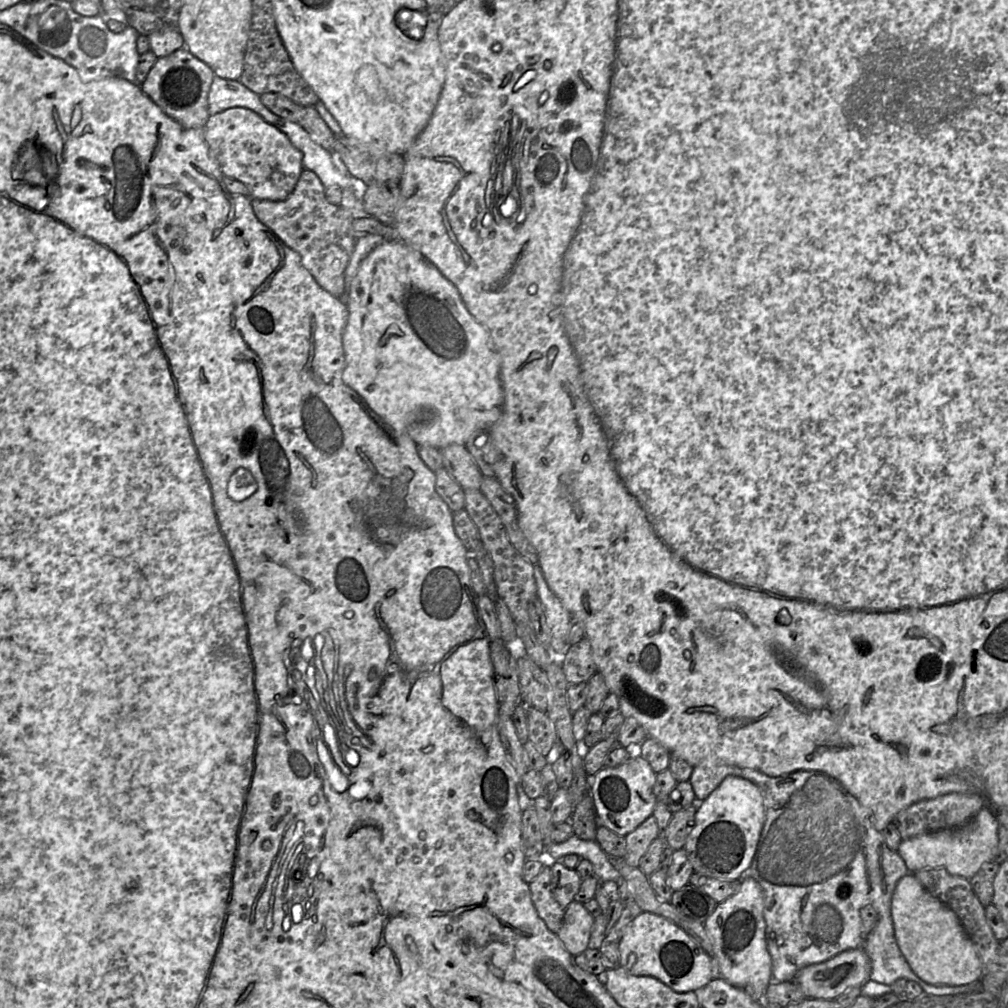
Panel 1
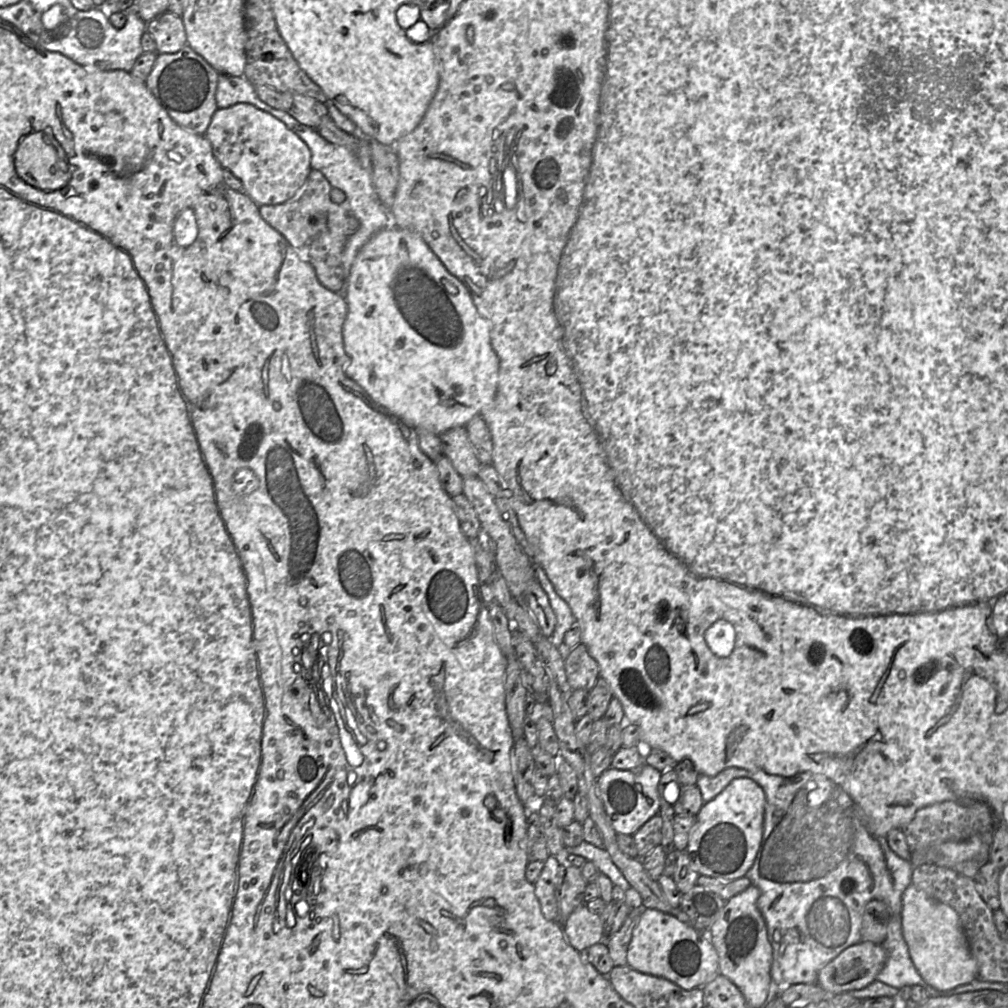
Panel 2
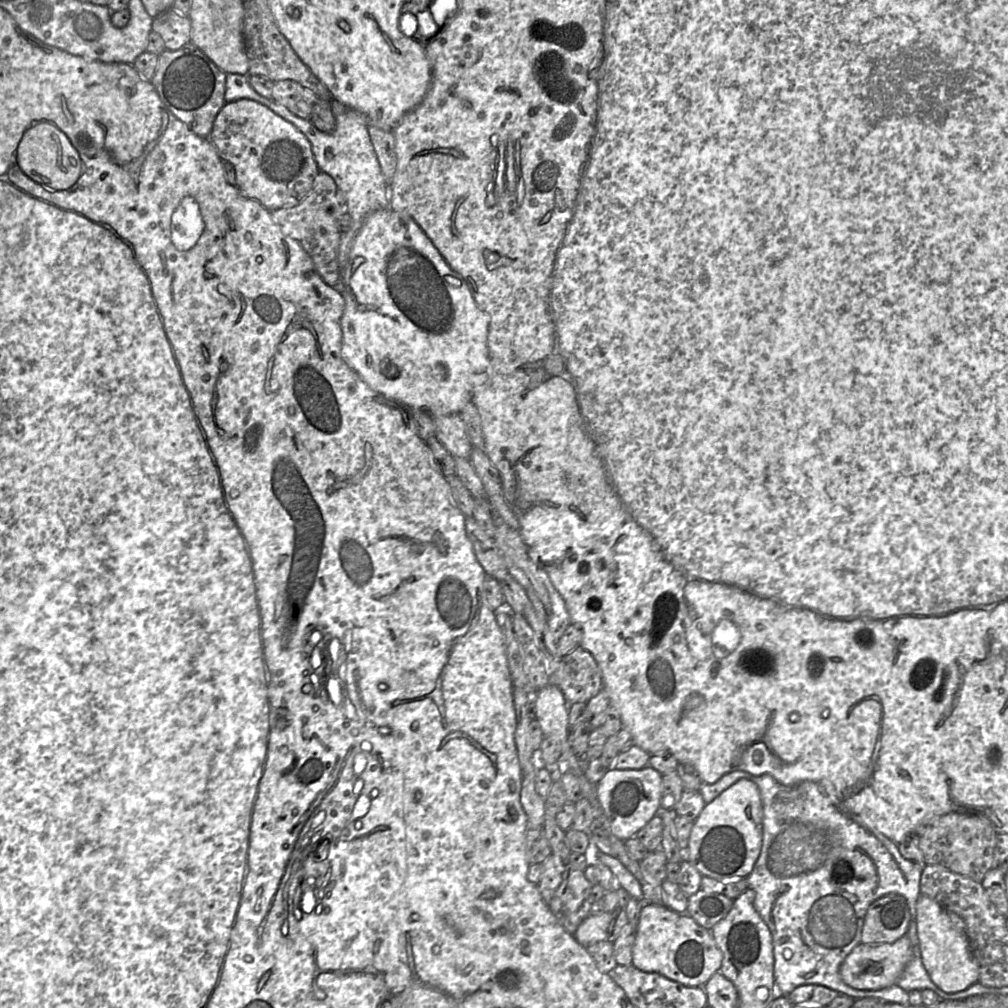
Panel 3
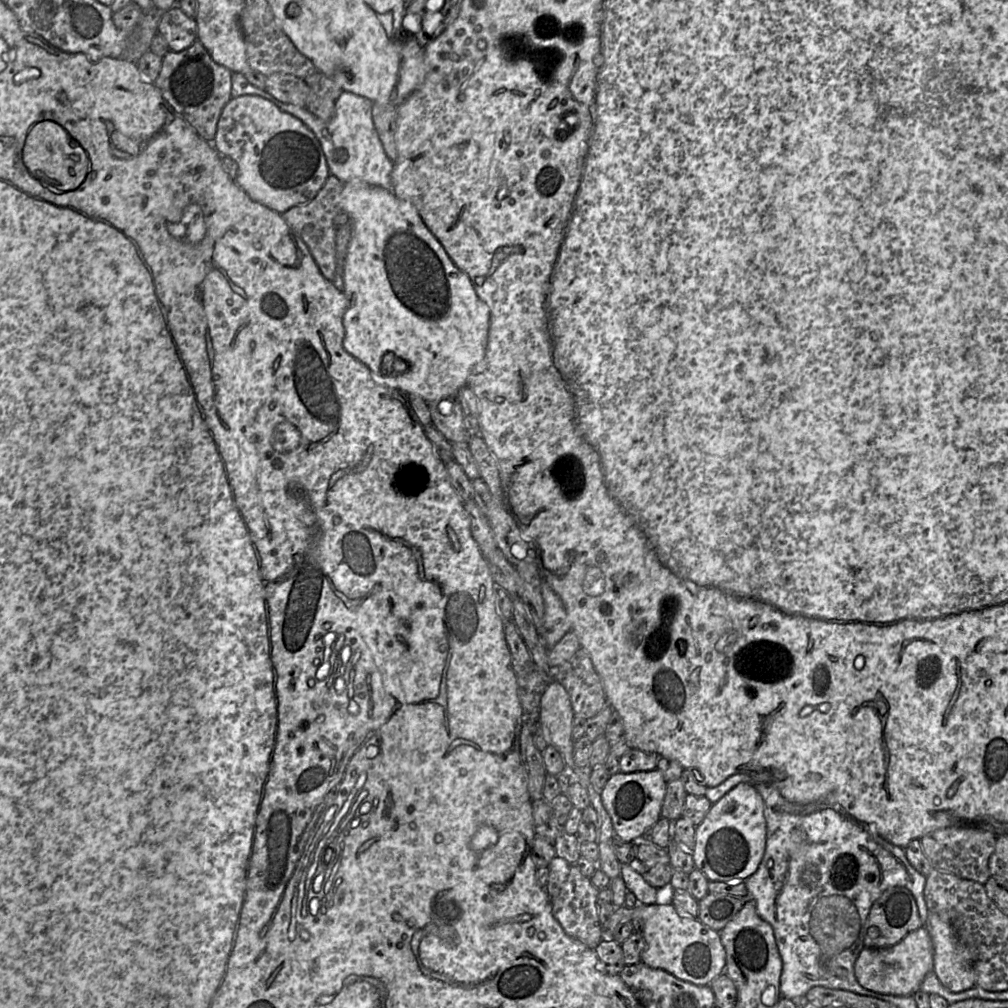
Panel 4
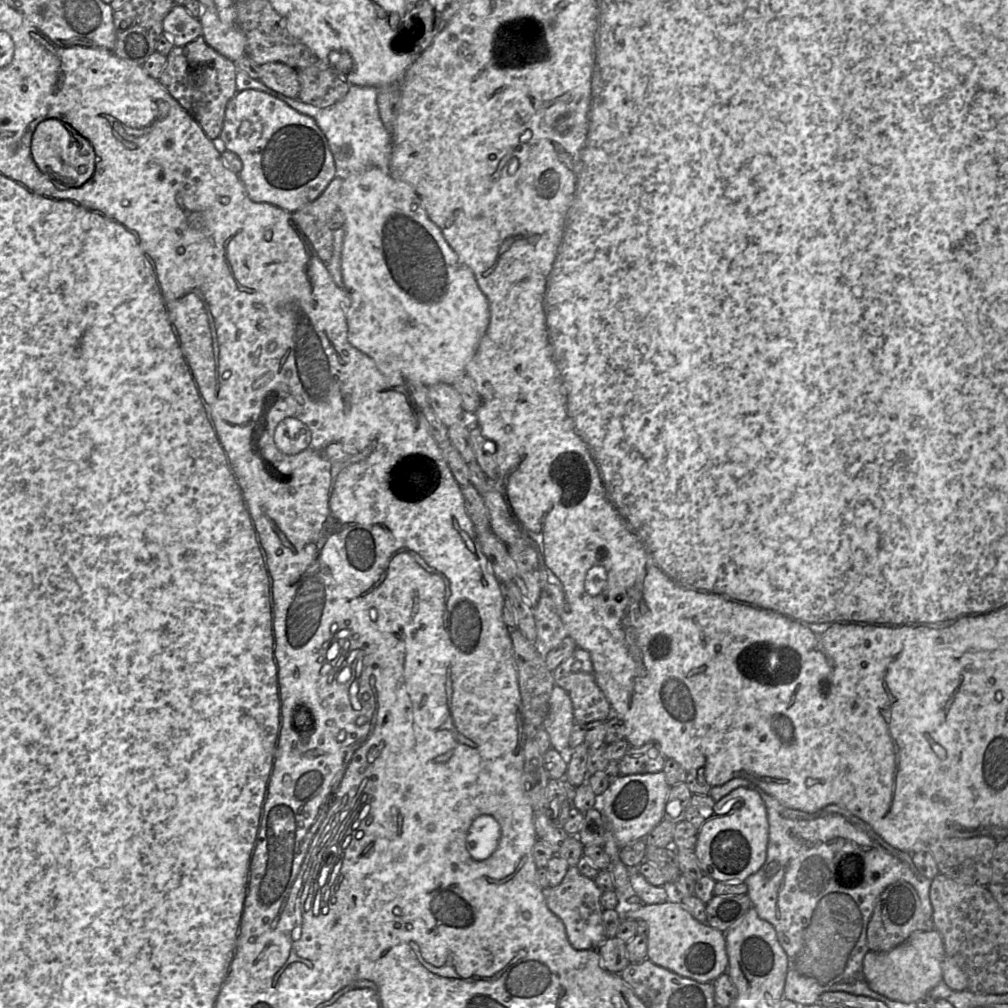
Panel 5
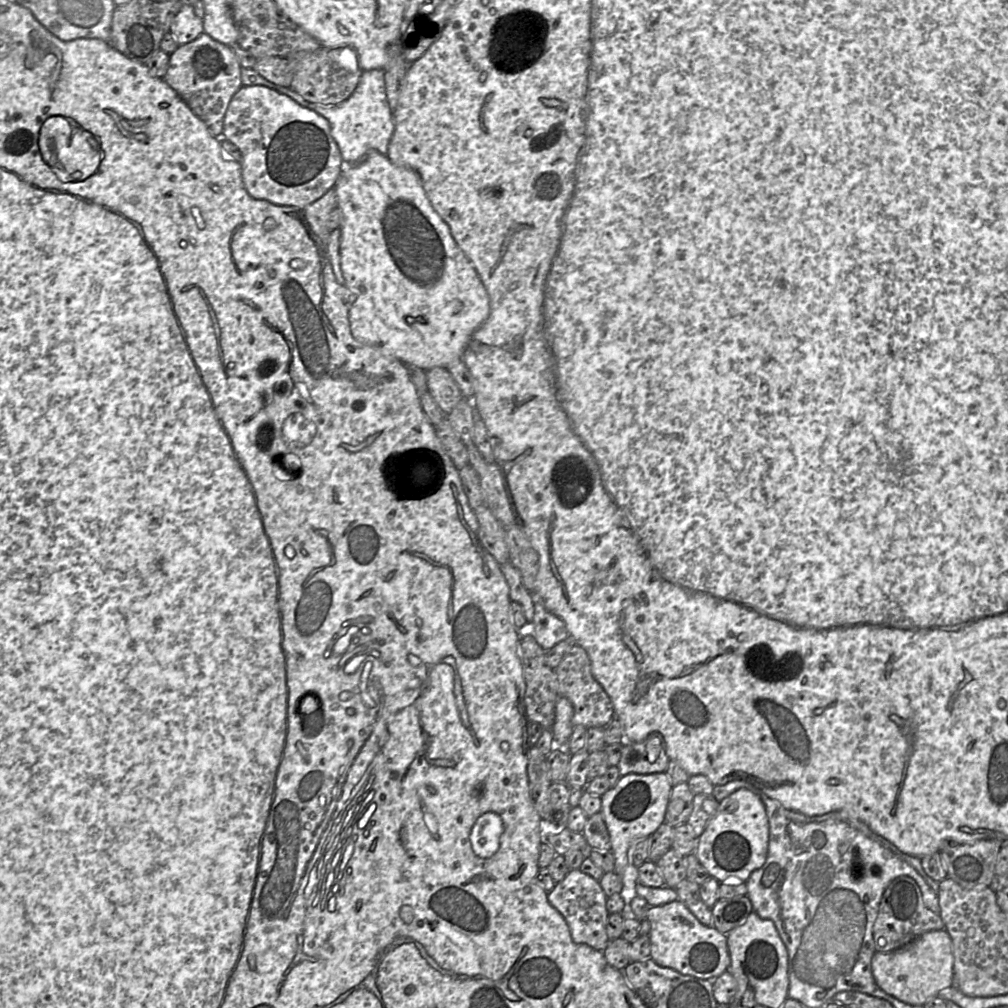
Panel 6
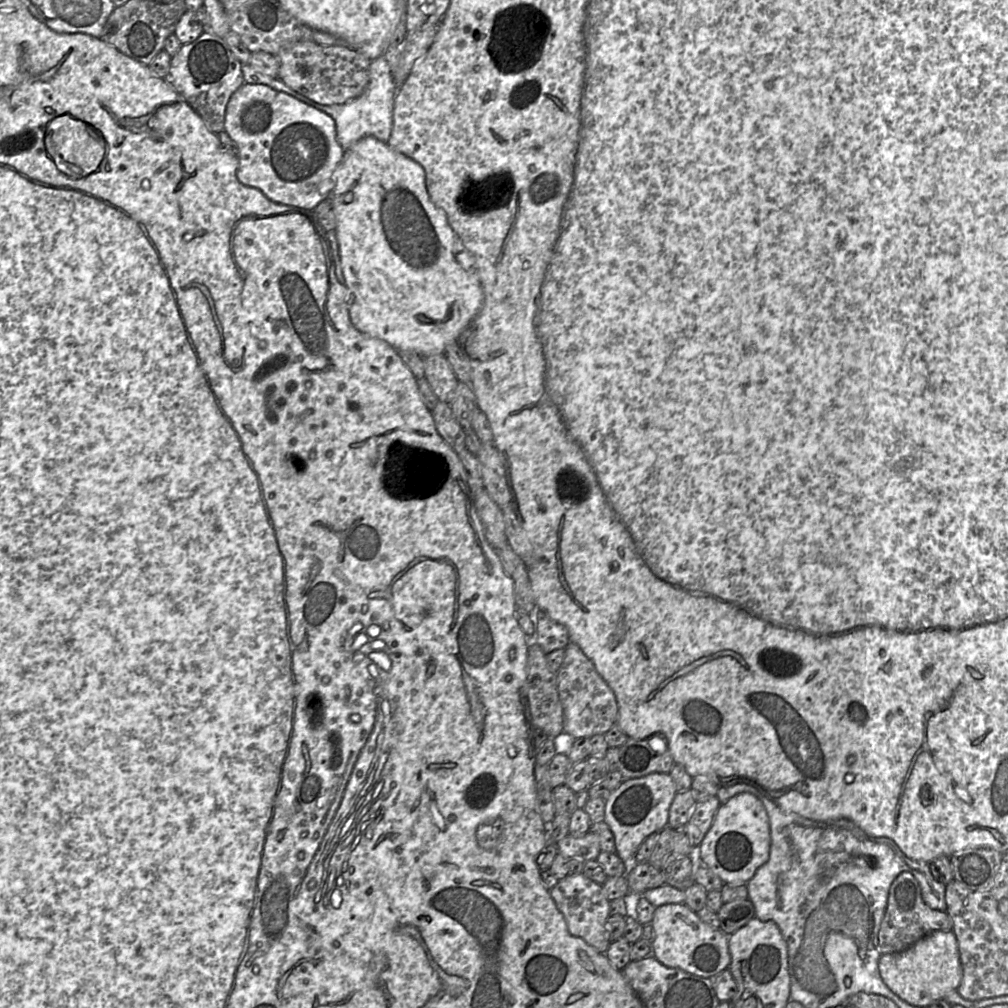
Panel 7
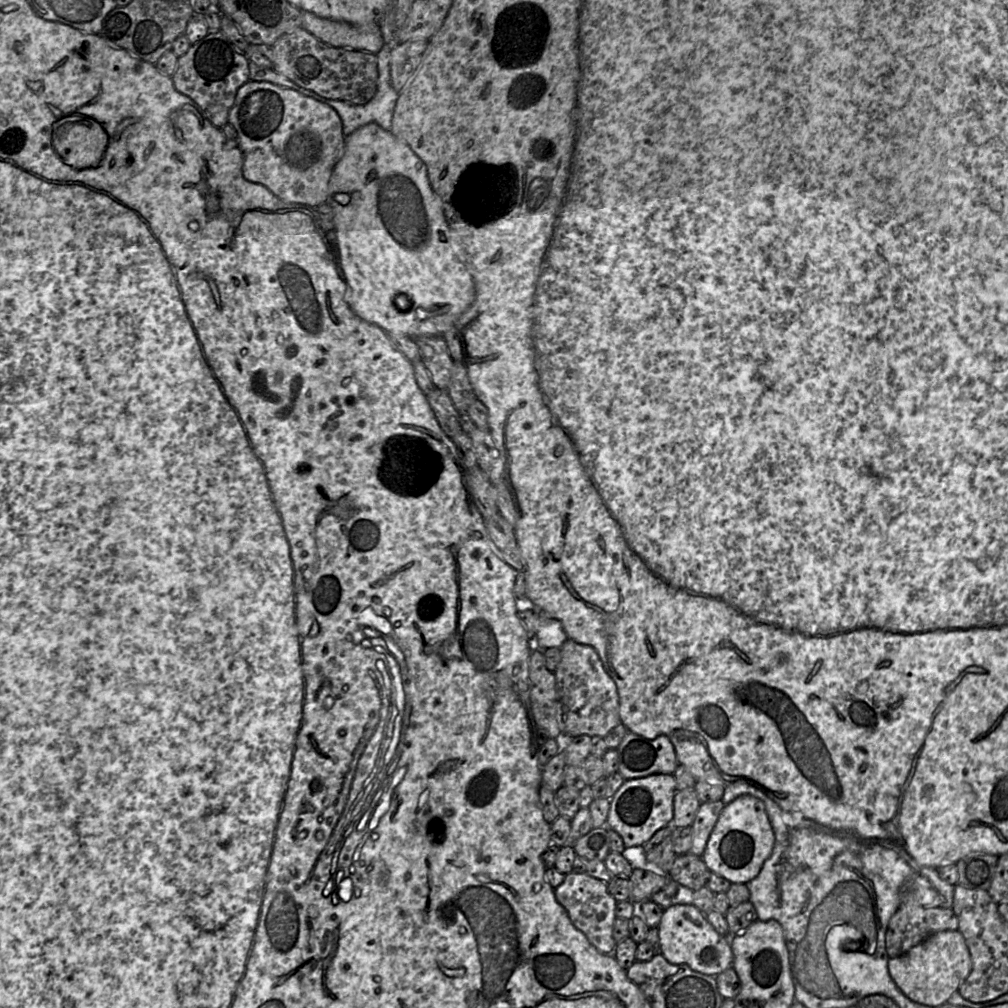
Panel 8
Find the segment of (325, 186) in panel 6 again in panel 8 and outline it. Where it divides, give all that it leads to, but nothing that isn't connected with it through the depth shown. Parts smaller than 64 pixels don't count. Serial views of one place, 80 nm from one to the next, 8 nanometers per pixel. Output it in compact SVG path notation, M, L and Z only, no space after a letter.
M249 80L238 89L228 122L237 133L236 145L242 154L242 174L248 182L267 188L286 203L316 208L328 202L330 180L345 148L342 121L332 107L289 88Z

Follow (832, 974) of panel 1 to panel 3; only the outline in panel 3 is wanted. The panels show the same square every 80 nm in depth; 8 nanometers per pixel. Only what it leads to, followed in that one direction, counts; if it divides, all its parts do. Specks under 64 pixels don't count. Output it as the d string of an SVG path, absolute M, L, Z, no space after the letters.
M905 934L893 943L856 945L840 966L840 977L848 986L859 990L879 990L892 985L912 958L913 947Z

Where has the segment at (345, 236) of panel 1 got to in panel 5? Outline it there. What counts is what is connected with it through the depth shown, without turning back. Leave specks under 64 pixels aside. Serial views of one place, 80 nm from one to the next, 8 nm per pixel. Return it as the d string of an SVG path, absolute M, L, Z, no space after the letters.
M343 175L335 176L314 201L291 213L292 221L325 264L333 255L333 231L329 227L329 220L339 210L342 185Z

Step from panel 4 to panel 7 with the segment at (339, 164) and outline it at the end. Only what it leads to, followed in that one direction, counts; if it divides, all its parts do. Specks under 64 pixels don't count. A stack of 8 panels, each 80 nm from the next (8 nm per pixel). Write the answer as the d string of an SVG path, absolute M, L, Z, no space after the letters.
M384 55L371 61L369 67L369 82L363 93L357 98L343 104L323 105L314 102L287 86L280 78L273 78L257 72L250 64L242 64L242 73L244 82L248 84L267 85L277 91L289 94L299 101L331 116L335 121L338 142L344 150L366 136L373 136L385 143L387 143L390 138L393 127L394 104L398 85L392 76L390 66Z

